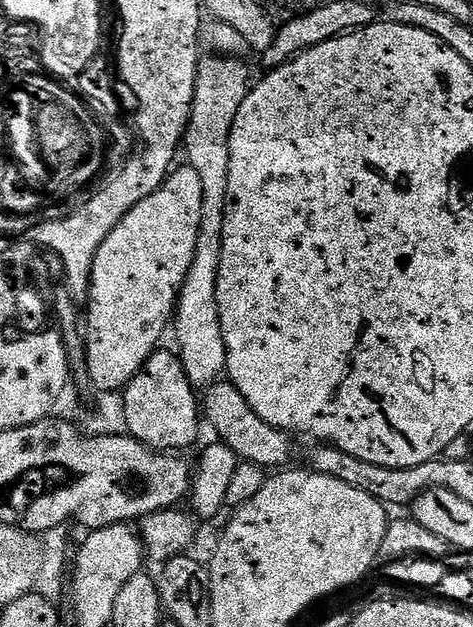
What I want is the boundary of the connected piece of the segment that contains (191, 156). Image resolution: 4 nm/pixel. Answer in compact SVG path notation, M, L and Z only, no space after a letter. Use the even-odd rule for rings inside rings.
M206 54L199 59L198 73L194 83L194 101L190 107L190 121L183 136L187 165L195 170L200 181L200 226L197 227L196 250L192 266L185 282L179 289L175 305L174 327L178 342L178 357L185 374L198 388L212 384L224 373L227 362L227 348L224 346L222 327L219 324L219 306L216 302L216 282L219 276L220 250L224 214L227 206L228 162L230 161L230 138L232 122L244 102L246 93L252 87L252 79L246 73L243 61L229 55ZM192 284L204 284L198 288L202 298L188 298Z

